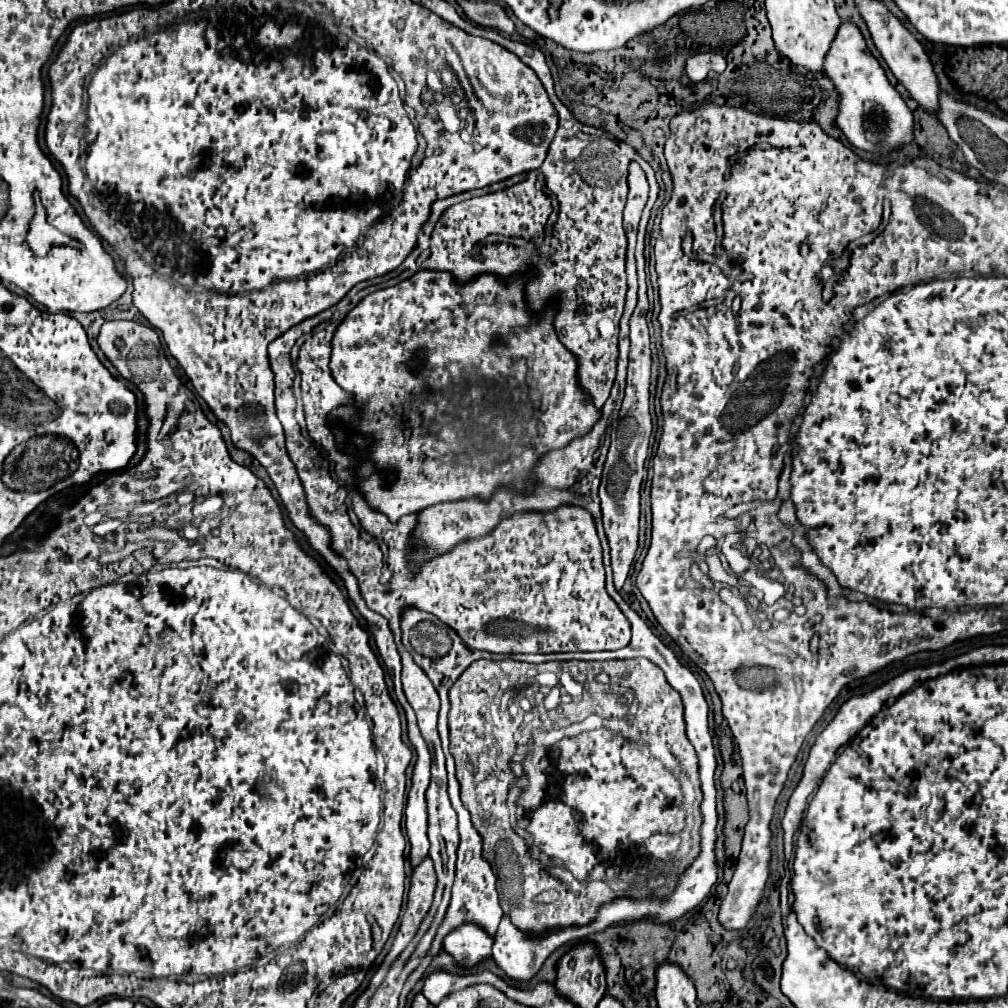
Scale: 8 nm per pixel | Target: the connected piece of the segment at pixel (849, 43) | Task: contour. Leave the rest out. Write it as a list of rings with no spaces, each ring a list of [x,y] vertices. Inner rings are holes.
[[[839,25],[839,31],[831,43],[831,51],[827,51],[823,69],[839,91],[837,125],[847,135],[853,147],[883,155],[889,149],[913,141],[913,113],[905,105],[903,97],[895,91],[895,87],[887,81],[883,67],[867,49],[857,25]]]

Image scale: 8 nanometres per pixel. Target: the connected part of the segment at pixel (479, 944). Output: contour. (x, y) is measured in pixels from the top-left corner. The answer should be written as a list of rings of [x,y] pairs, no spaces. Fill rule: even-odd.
[[[463,925],[445,937],[443,949],[455,959],[457,967],[471,969],[485,959],[491,959],[493,939],[477,925]]]

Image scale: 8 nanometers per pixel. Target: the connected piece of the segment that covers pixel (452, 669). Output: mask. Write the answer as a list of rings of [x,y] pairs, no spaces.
[[[435,619],[435,625],[445,627],[443,635],[447,635],[447,639],[451,639],[451,647],[447,647],[447,655],[437,655],[437,657],[423,657],[423,655],[413,655],[415,663],[427,673],[427,677],[433,681],[439,697],[441,697],[441,713],[439,713],[439,735],[443,741],[443,751],[445,757],[449,757],[449,727],[447,727],[447,713],[449,713],[449,699],[447,699],[447,691],[451,689],[451,685],[457,681],[457,677],[477,659],[499,659],[499,655],[491,655],[487,651],[473,651],[467,649],[467,645],[463,643],[463,639],[459,639],[459,635],[455,631],[451,631],[447,625],[439,623]]]

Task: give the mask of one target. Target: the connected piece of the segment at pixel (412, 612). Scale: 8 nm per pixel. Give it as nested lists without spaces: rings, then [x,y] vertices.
[[[407,609],[407,611],[405,611],[405,619],[403,619],[403,635],[411,633],[411,627],[415,627],[415,623],[423,623],[423,621],[421,621],[421,611],[417,611],[417,609]]]

